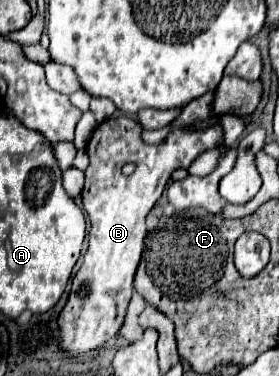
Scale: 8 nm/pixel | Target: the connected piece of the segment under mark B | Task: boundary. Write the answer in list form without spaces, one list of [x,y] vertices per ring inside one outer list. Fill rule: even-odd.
[[[207,92],[203,94],[199,100],[193,100],[191,104],[181,108],[181,114],[169,124],[171,132],[169,136],[157,144],[145,144],[141,138],[141,124],[137,120],[133,120],[131,116],[119,114],[113,116],[109,120],[105,120],[103,124],[97,126],[97,130],[93,132],[89,144],[87,144],[87,154],[89,154],[89,166],[85,170],[85,188],[81,192],[83,198],[83,210],[89,216],[89,242],[87,242],[87,252],[83,254],[83,262],[81,268],[77,270],[77,274],[73,276],[71,282],[71,292],[67,298],[65,308],[59,314],[59,346],[63,350],[67,350],[71,356],[79,356],[79,358],[87,358],[87,354],[95,352],[97,348],[105,346],[105,342],[115,336],[123,324],[125,318],[125,310],[127,304],[131,300],[133,294],[133,276],[135,270],[139,266],[141,260],[141,252],[145,248],[145,236],[147,236],[147,226],[145,226],[145,218],[151,212],[151,208],[157,204],[157,200],[163,194],[163,188],[167,184],[167,180],[171,178],[171,174],[177,168],[187,168],[195,162],[195,158],[199,154],[203,154],[205,150],[215,148],[221,140],[223,140],[223,126],[221,126],[221,116],[223,114],[215,114],[213,112],[213,102],[215,102],[215,92]],[[213,120],[211,126],[207,126],[205,130],[191,130],[193,124],[197,122],[209,122]],[[125,164],[135,164],[135,172],[131,176],[123,176],[121,168]]]

